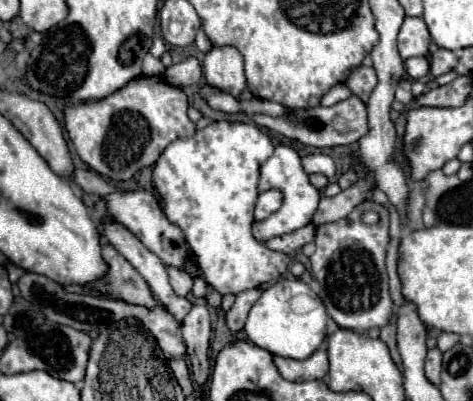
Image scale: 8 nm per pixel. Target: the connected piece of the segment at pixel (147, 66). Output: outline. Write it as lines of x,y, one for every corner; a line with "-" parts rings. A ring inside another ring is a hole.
145,54
145,60
143,60
143,76
163,76
165,72
165,66
161,64
161,60
157,60
153,54

